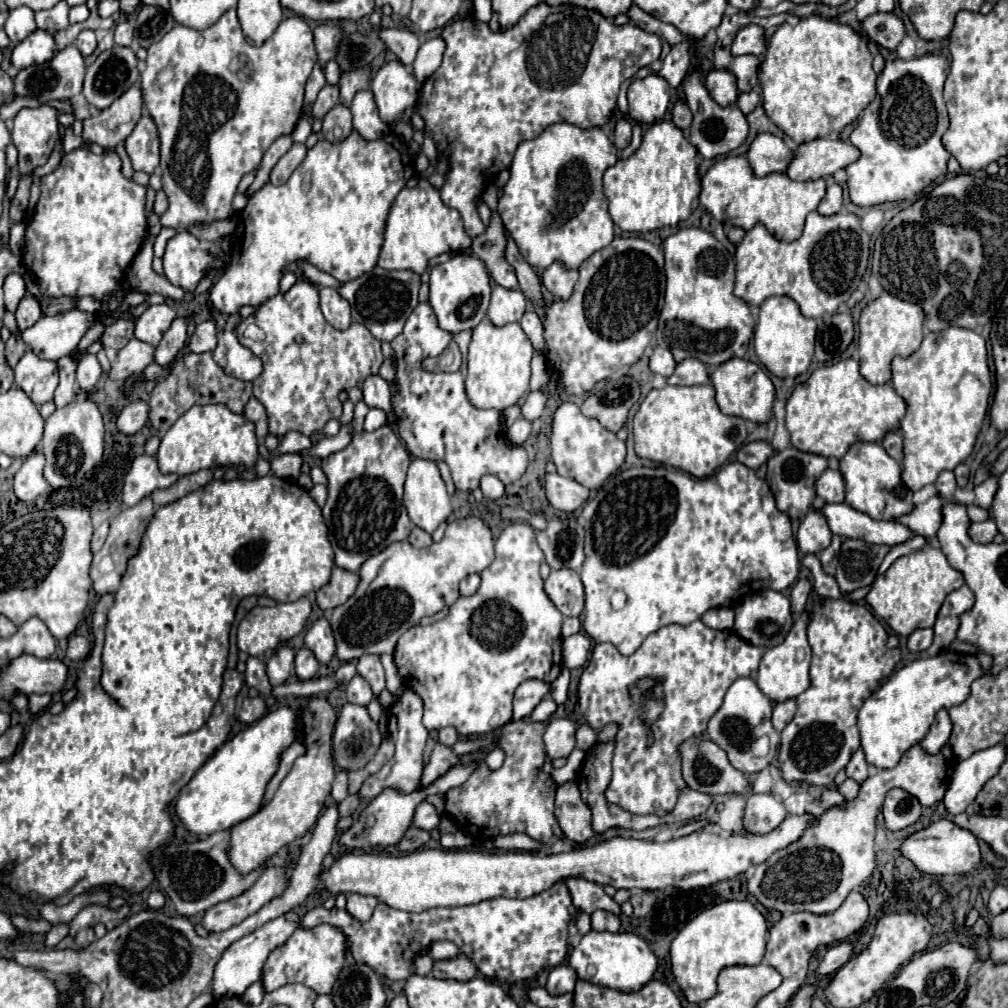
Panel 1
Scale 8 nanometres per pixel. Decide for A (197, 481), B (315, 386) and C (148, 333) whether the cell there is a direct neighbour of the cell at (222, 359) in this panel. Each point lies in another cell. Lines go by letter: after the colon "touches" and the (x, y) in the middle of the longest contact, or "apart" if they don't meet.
A: apart
B: touches (253, 354)
C: apart

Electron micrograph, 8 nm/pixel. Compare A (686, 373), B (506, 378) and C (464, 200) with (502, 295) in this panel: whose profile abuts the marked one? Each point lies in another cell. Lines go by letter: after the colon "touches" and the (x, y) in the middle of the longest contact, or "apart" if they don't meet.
A: apart
B: touches (502, 324)
C: apart

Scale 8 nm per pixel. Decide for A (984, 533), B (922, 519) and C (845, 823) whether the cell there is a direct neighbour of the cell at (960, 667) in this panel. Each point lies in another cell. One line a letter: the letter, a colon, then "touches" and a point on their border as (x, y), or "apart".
A: apart
B: apart
C: touches (899, 759)

